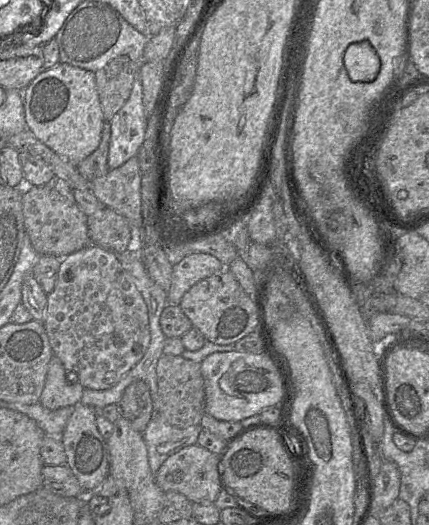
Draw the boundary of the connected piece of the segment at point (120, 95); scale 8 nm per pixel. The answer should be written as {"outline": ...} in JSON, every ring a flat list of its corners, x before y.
{"outline":[[118,56,95,72,95,84,105,122,124,105,138,76,138,66,128,56]]}

